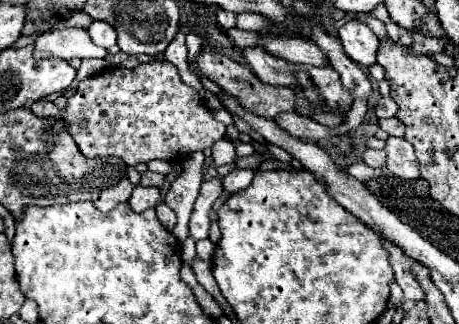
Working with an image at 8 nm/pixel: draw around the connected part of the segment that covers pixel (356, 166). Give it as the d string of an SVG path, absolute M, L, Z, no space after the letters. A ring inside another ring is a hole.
M362 161L343 167L342 170L349 176L362 182L384 175L383 169L371 168Z

